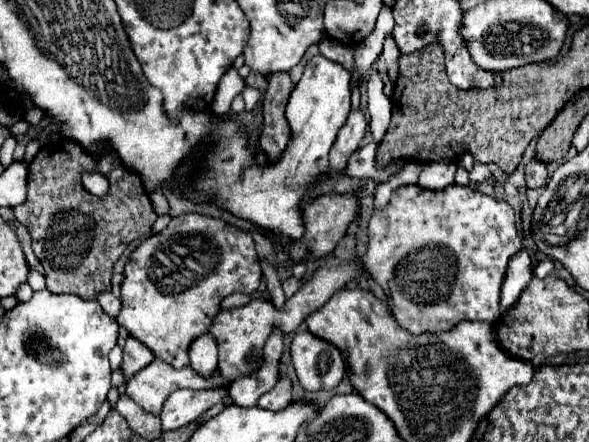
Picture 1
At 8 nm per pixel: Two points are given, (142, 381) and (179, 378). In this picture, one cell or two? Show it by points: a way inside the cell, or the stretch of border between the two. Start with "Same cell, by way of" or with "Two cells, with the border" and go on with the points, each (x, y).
Same cell, by way of (159, 371)

